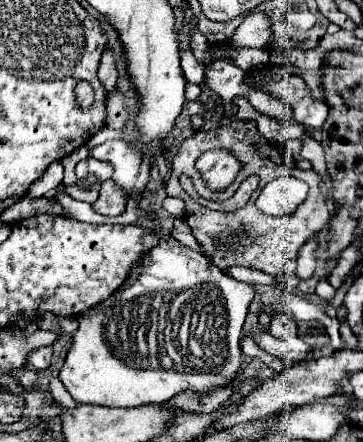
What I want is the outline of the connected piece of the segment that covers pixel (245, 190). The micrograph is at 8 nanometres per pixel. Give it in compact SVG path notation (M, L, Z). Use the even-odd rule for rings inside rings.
M256 175L249 176L244 183L238 187L238 191L228 199L228 201L222 201L222 203L214 203L214 201L206 201L204 207L210 207L210 209L216 209L216 211L236 211L240 207L244 207L250 199L250 195L256 191L258 187L259 178Z

